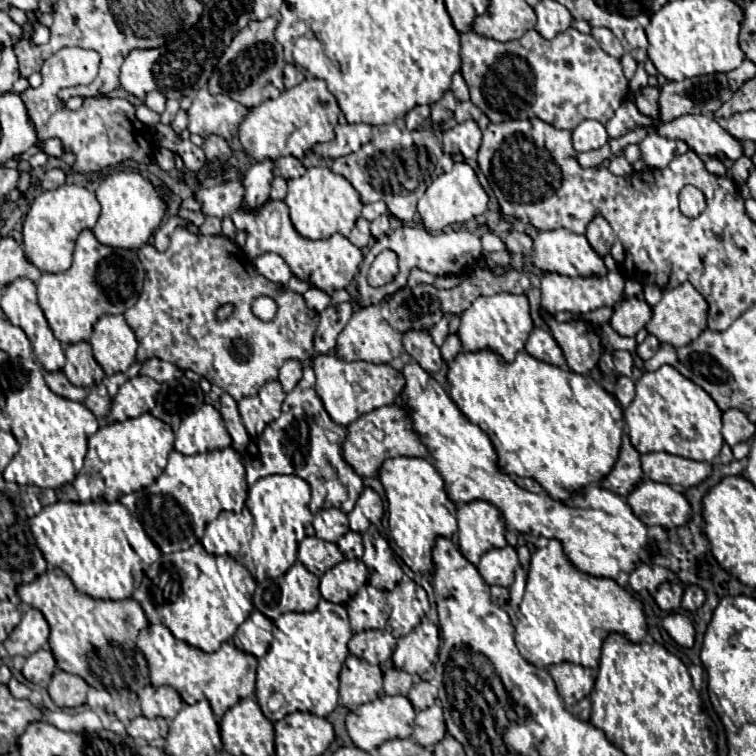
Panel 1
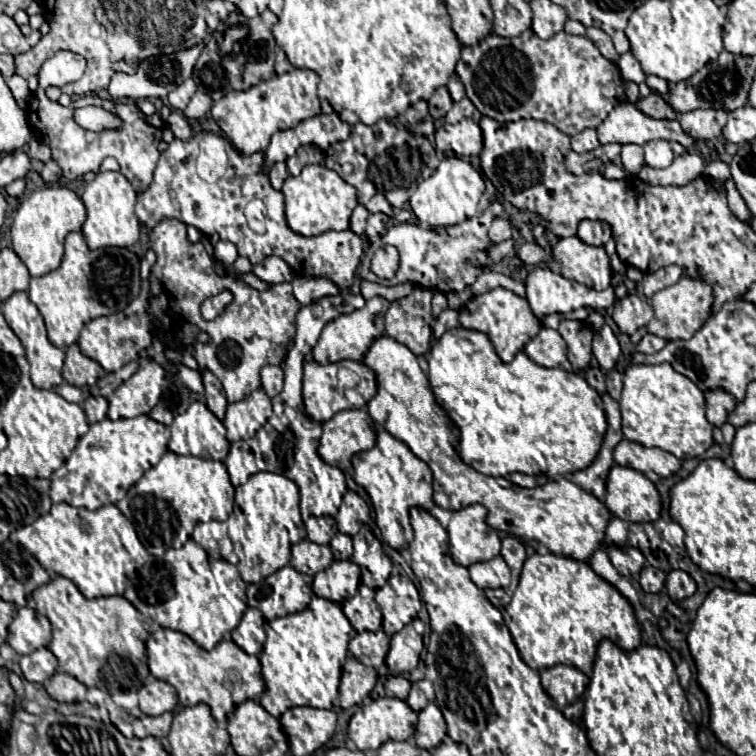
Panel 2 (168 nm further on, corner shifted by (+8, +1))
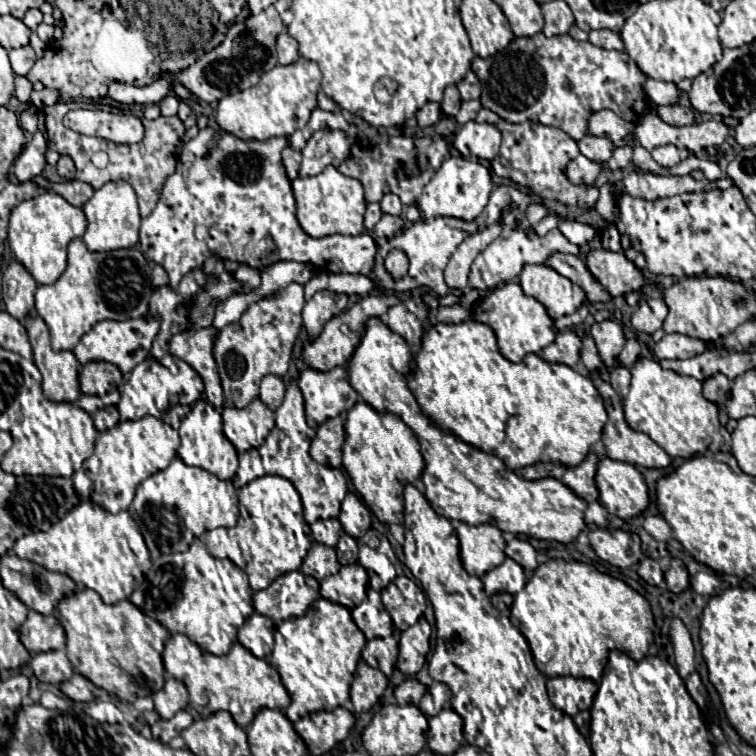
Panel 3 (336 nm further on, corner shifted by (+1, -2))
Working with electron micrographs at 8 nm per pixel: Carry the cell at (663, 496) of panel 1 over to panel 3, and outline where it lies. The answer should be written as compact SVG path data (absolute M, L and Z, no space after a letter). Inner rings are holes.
M601 458L597 464L595 484L599 490L599 502L605 510L619 518L633 518L649 504L649 492L645 480L635 466L611 458Z

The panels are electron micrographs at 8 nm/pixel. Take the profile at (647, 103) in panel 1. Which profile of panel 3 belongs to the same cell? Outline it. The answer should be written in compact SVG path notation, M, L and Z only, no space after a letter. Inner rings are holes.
M679 104L675 108L657 108L657 116L671 126L693 126L695 124L693 108L685 108Z

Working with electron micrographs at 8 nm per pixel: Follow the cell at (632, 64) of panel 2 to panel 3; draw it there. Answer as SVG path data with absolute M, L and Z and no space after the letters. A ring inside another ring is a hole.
M647 78L645 92L649 100L657 106L673 106L673 104L679 104L681 100L681 90L673 82L661 82L661 80Z

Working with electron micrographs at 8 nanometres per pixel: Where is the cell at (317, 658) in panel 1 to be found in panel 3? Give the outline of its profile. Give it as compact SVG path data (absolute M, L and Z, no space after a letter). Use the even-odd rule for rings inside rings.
M325 598L315 600L305 616L289 618L274 631L274 647L269 664L279 672L289 692L291 704L285 716L295 722L313 712L333 712L349 702L349 686L365 646L365 636L351 618L351 612Z

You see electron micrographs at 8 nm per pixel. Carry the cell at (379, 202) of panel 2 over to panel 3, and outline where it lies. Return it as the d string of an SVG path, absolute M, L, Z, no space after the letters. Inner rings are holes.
M385 194L383 200L381 200L381 210L385 214L401 214L403 204L401 204L401 200L395 194Z

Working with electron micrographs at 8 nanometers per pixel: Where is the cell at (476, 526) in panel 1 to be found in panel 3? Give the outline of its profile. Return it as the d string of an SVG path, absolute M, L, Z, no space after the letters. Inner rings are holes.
M485 522L479 526L461 524L457 528L457 536L463 568L471 576L481 578L507 558L503 532L493 522Z

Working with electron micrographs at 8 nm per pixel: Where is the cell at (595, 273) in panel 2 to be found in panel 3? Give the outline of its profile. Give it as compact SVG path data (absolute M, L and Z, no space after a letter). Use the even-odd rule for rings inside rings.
M593 250L587 254L587 268L613 296L625 296L633 290L653 286L623 252Z

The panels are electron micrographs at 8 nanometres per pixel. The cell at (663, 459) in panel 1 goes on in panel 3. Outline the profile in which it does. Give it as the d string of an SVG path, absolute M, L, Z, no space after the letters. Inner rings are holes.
M603 384L599 386L599 392L605 400L605 408L607 408L607 414L609 414L609 422L605 424L603 428L603 444L605 444L605 452L609 458L613 460L621 460L621 462L629 462L633 466L639 466L639 468L665 468L671 464L671 458L667 456L667 452L657 446L647 434L643 432L637 432L633 428L629 428L629 424L625 422L625 416L623 416L623 400L621 396L611 388L611 384Z

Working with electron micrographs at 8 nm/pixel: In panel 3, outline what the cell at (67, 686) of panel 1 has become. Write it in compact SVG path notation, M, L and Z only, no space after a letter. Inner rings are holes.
M75 672L73 678L67 680L67 682L63 682L59 688L61 688L61 692L63 692L65 696L69 696L69 698L75 700L75 702L91 702L91 700L95 700L95 698L101 694L99 688L93 686L93 684L91 684L85 676L81 676L79 672Z

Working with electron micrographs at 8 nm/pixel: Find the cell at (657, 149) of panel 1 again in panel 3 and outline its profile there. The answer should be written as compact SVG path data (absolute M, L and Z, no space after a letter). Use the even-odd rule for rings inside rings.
M667 144L667 146L663 146L663 148L655 148L655 150L651 152L651 156L653 156L653 160L655 160L661 168L673 168L673 166L677 166L677 164L681 162L679 150L677 150L675 146L671 146L671 144Z

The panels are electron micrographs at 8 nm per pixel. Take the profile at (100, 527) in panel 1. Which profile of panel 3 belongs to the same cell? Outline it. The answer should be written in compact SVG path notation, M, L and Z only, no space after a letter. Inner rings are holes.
M91 500L75 506L47 532L30 532L19 538L13 546L13 552L19 558L33 560L51 572L67 574L75 584L83 584L85 588L95 590L105 604L127 600L133 590L140 588L142 580L145 580L145 572L152 566L140 528L129 512L109 514Z

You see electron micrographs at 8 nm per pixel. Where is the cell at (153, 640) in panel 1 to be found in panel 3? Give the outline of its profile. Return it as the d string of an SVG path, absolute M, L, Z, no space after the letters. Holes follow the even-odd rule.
M173 634L165 644L163 652L165 672L173 678L181 680L189 690L189 706L195 708L203 718L227 710L239 722L239 726L247 726L253 722L255 714L261 708L279 708L285 710L291 702L287 690L281 684L281 678L273 666L265 660L255 658L247 648L239 642L233 644L231 652L225 656L215 656L201 650L195 642L191 642L183 634Z

